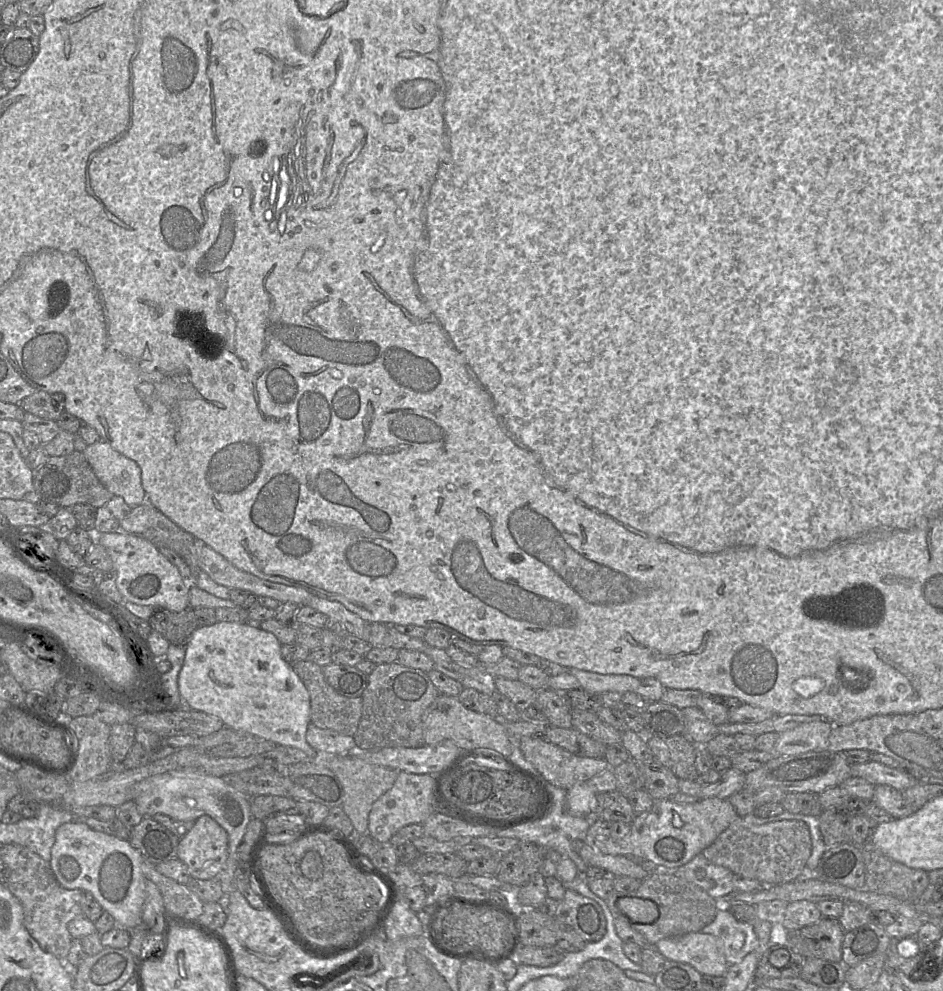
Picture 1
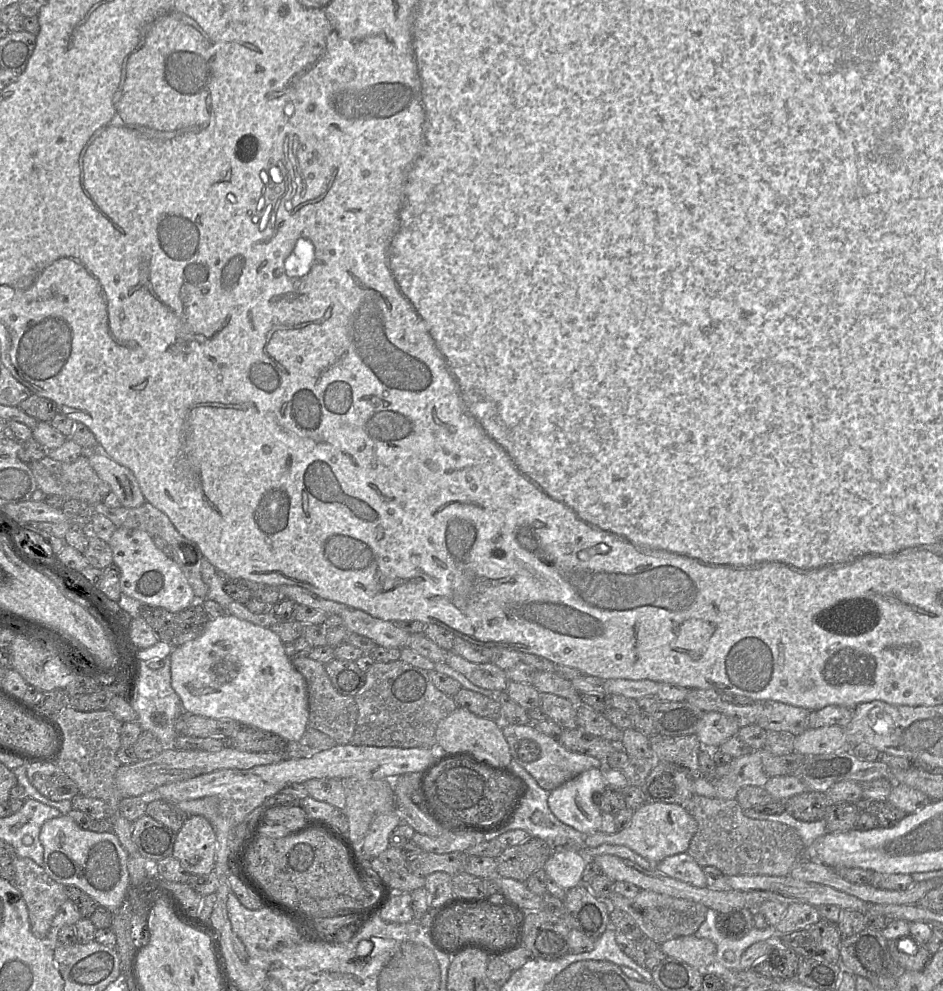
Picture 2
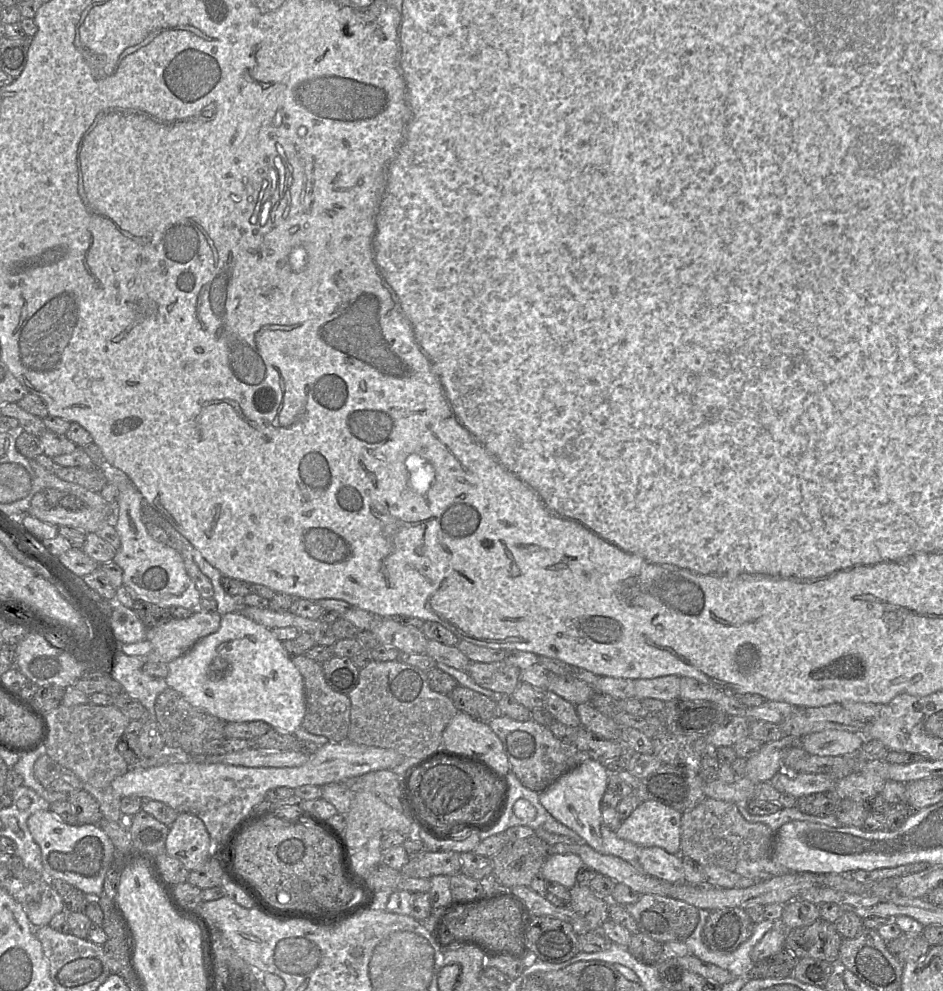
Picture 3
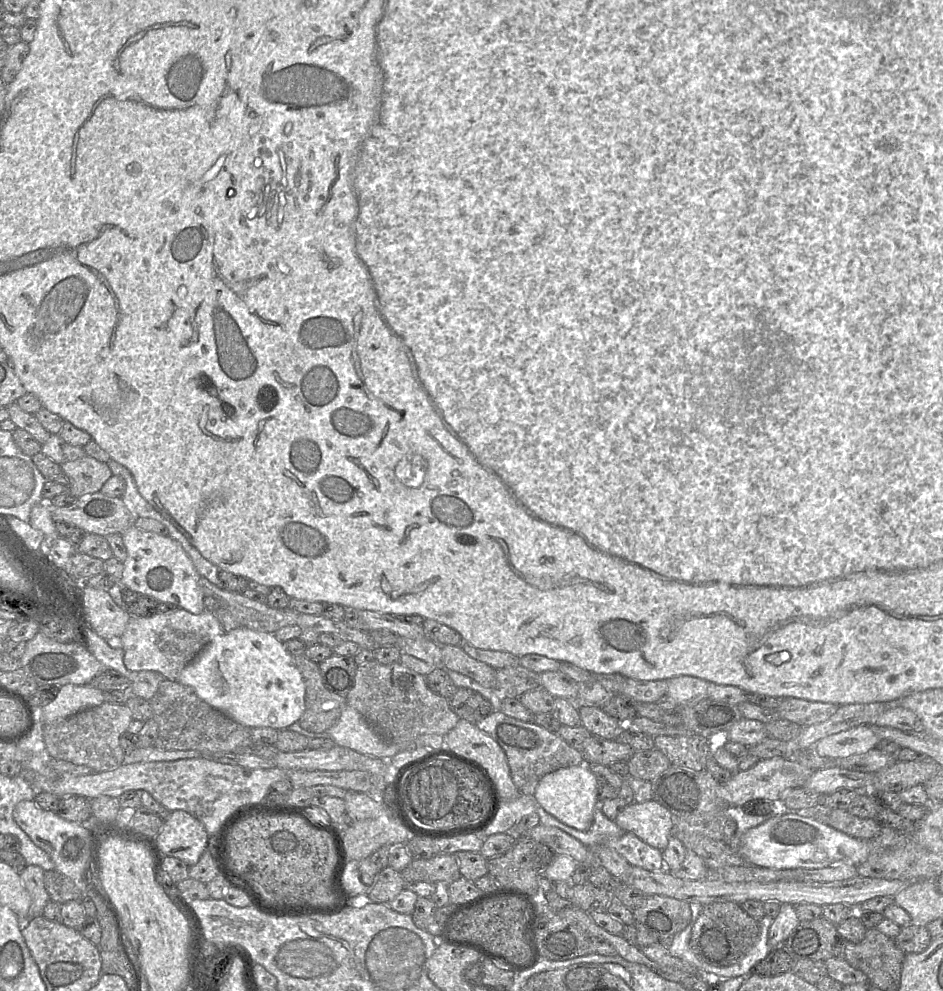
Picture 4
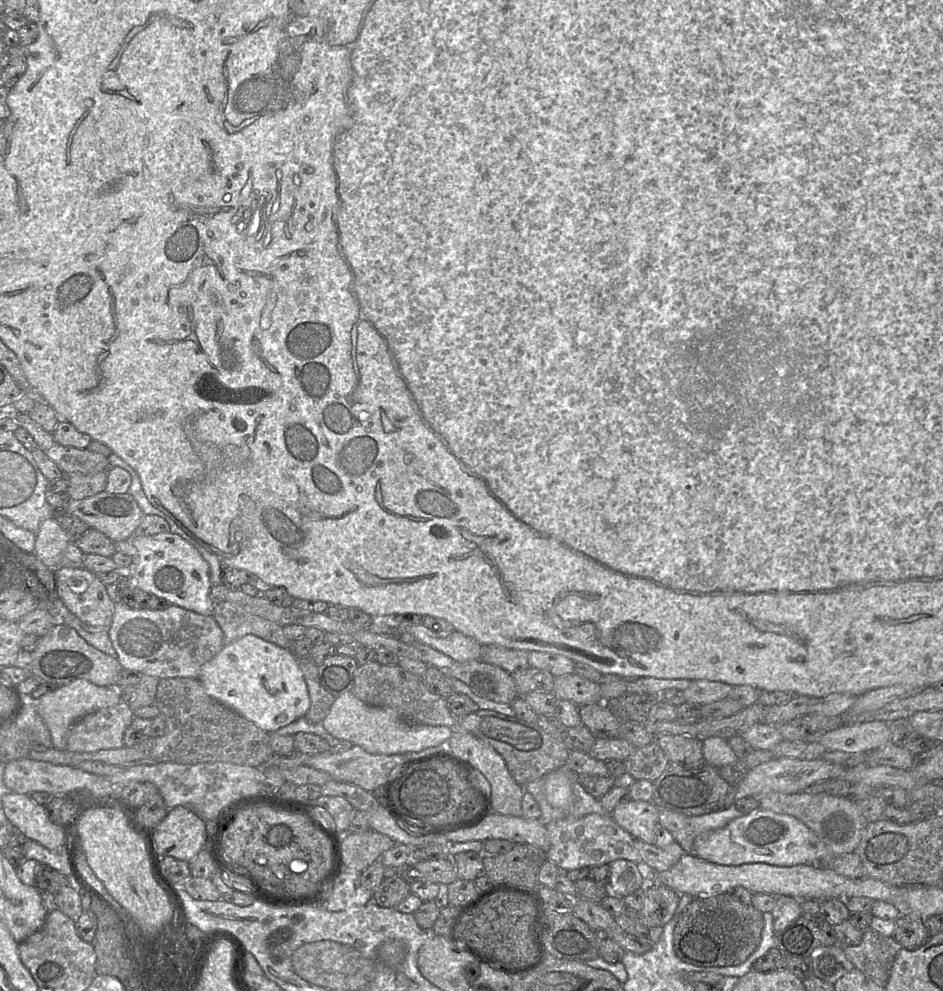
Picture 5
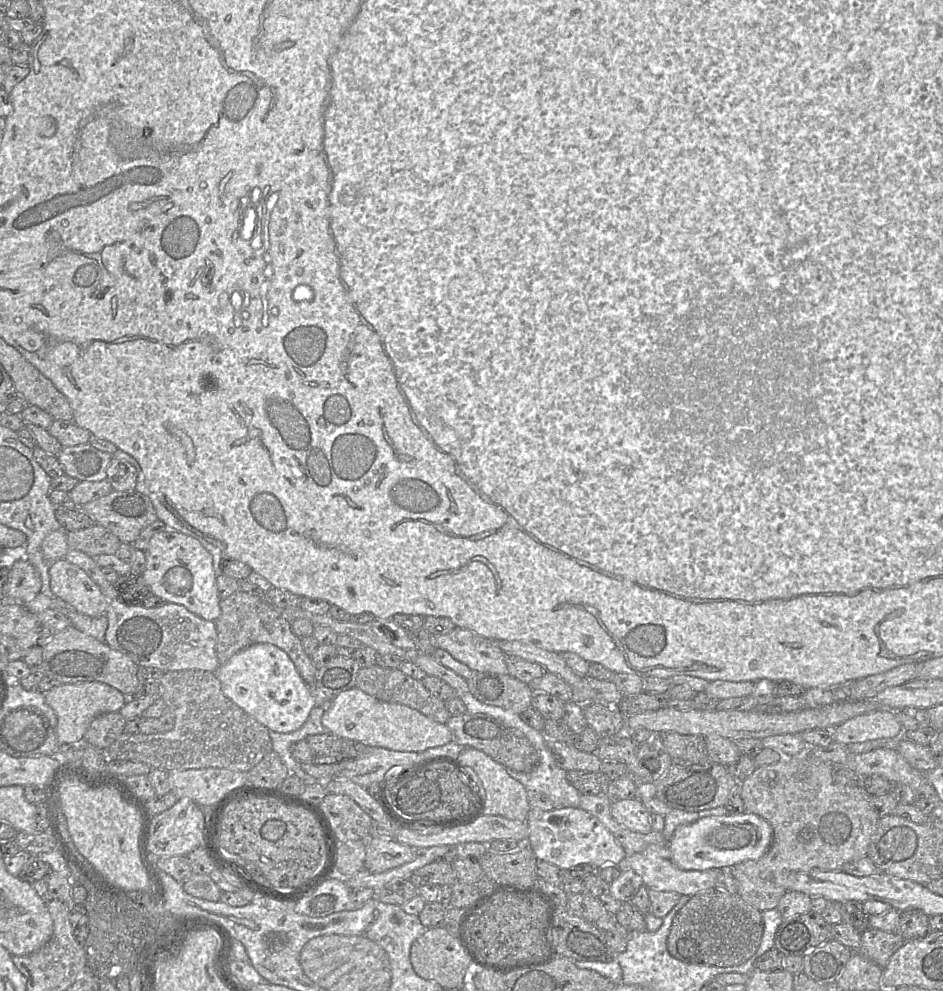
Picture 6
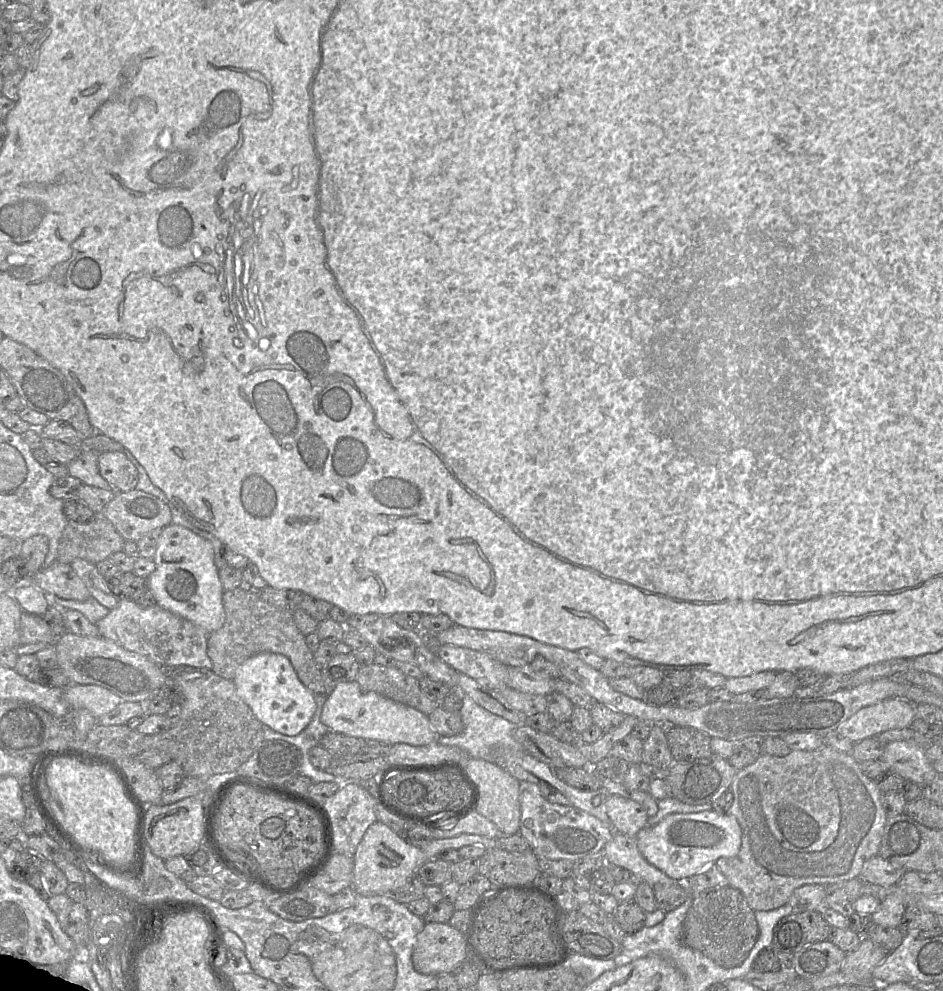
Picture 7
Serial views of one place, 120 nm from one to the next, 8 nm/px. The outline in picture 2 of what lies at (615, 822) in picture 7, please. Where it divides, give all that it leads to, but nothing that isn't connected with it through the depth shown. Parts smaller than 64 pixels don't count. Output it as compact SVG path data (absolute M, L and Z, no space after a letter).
M644 803L634 810L631 822L624 830L614 834L607 834L599 830L586 834L584 848L593 849L602 844L626 846L651 863L657 864L666 857L686 852L696 831L696 820L682 805Z

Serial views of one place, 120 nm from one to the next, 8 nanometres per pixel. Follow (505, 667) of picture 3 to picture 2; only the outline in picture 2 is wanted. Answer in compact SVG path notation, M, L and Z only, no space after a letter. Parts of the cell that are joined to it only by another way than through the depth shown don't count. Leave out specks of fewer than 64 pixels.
M447 651L445 662L480 688L492 691L506 691L509 683L506 671L491 662L470 662L454 651Z

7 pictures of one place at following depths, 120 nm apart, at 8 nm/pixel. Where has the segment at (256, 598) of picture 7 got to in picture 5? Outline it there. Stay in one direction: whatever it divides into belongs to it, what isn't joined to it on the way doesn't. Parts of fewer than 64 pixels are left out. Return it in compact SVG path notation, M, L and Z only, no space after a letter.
M223 601L215 605L213 616L223 631L224 645L252 634L285 649L291 648L291 642L284 635L283 627L247 612L241 605Z

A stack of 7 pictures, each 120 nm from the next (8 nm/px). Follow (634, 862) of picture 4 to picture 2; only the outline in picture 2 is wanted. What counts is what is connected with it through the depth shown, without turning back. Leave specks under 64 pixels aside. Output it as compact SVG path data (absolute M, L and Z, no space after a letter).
M686 852L666 857L656 864L656 870L695 887L708 887L703 867Z

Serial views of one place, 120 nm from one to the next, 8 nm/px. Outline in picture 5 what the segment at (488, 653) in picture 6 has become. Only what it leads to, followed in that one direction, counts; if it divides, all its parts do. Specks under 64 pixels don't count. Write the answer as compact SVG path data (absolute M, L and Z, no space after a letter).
M423 624L404 625L419 643L428 645L452 658L455 662L480 660L482 645L459 631L450 635L438 635Z

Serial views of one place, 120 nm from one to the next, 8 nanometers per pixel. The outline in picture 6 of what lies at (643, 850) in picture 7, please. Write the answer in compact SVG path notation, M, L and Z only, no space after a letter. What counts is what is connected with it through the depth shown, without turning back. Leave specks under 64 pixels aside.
M753 813L710 816L679 826L666 843L666 847L671 854L672 862L682 870L731 868L740 862L763 857L770 848L772 832L771 825Z

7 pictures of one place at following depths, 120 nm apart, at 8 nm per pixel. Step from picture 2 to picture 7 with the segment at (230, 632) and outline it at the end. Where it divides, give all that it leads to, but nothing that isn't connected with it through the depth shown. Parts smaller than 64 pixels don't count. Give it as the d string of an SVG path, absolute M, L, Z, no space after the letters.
M263 652L248 658L237 668L232 681L238 696L255 717L278 733L298 735L308 726L316 711L314 693L301 682L284 655Z

